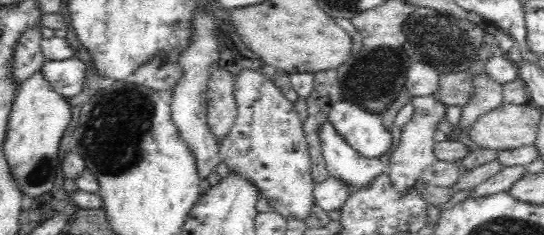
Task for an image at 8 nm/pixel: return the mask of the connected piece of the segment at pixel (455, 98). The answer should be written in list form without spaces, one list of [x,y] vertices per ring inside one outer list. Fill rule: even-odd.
[[[468,71],[437,73],[437,87],[431,97],[444,106],[464,104],[473,91],[472,77]]]

